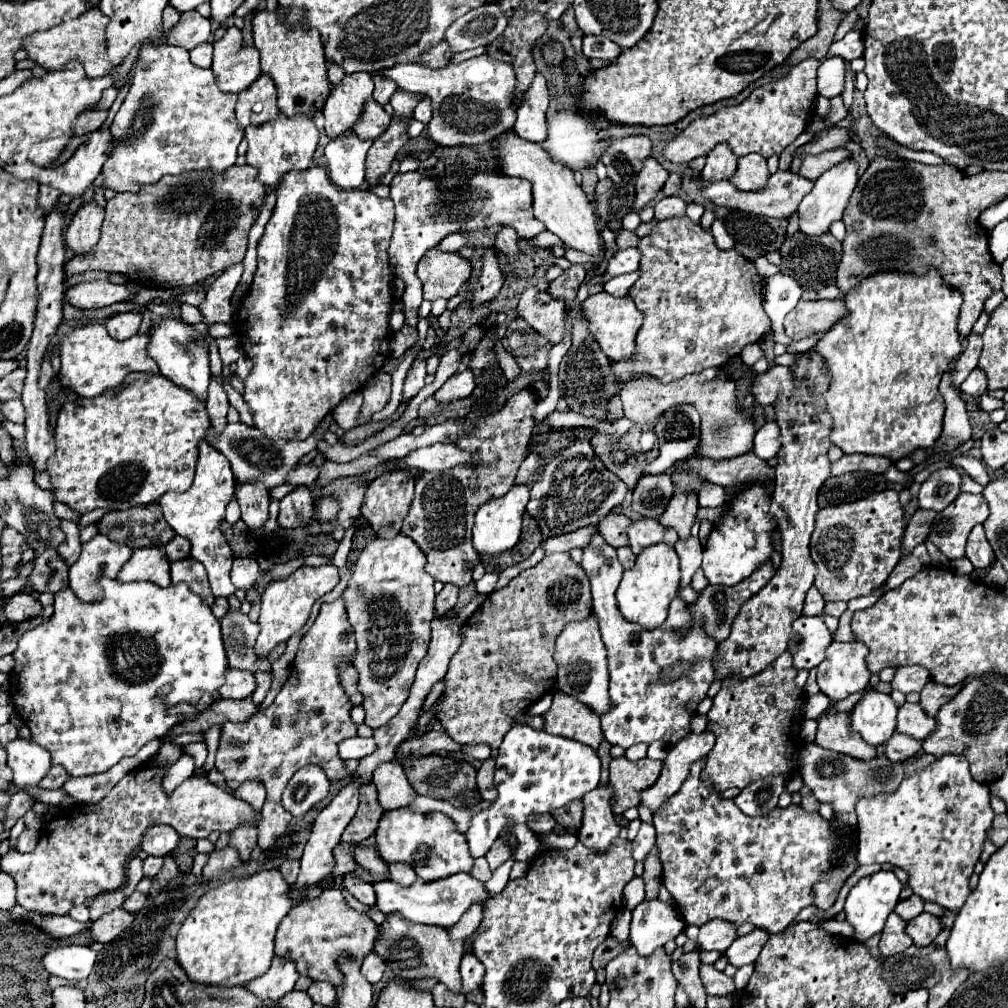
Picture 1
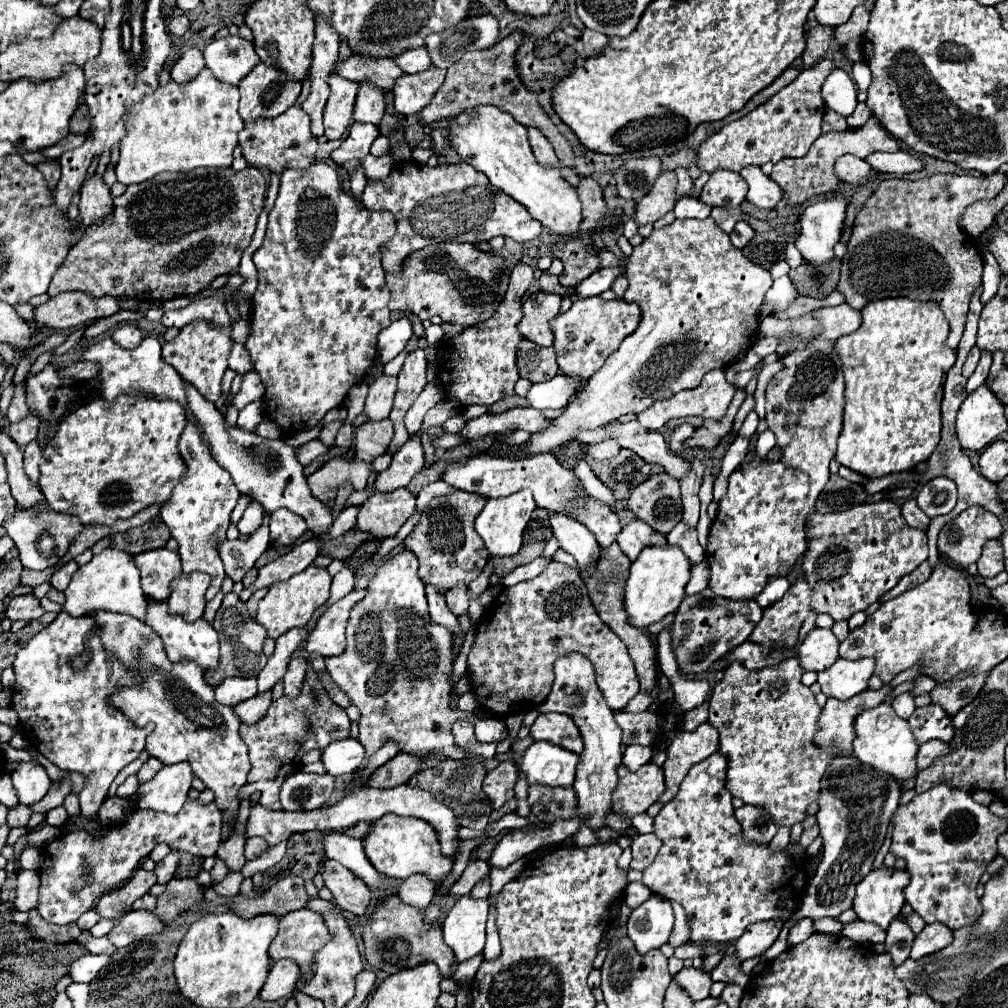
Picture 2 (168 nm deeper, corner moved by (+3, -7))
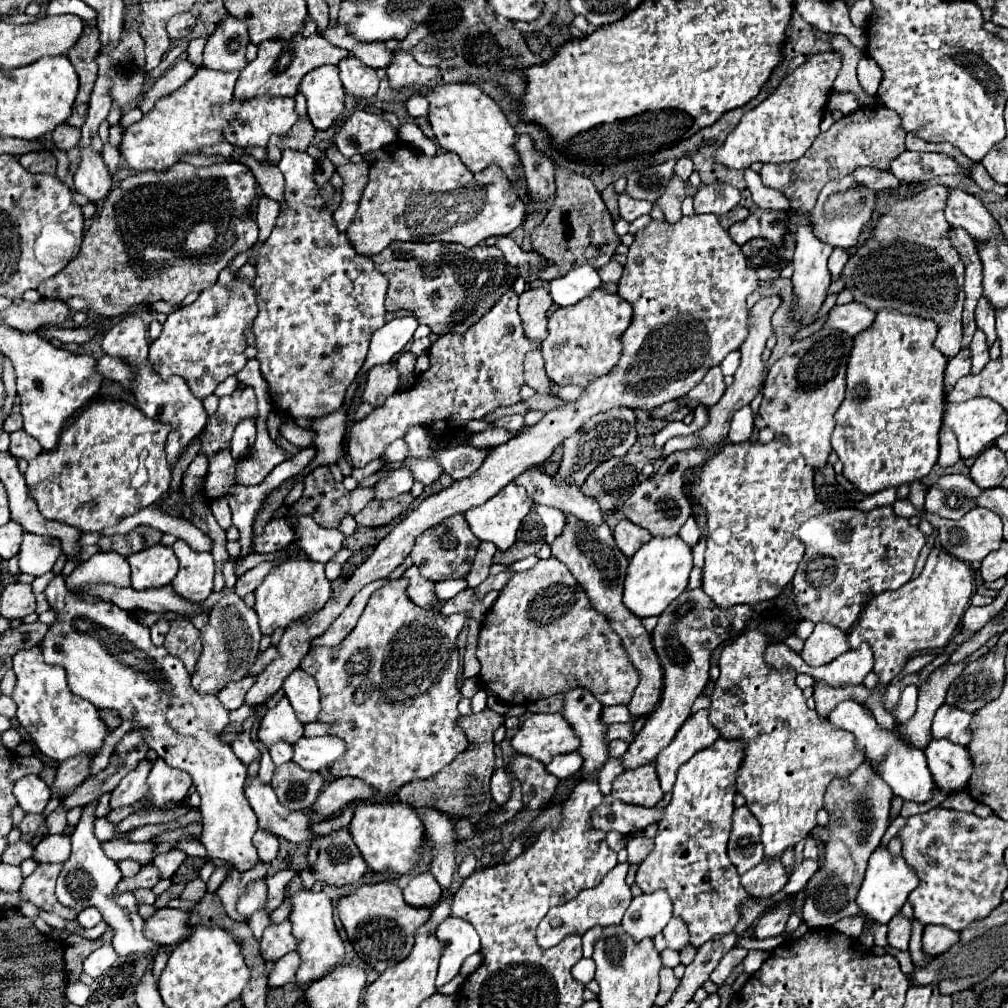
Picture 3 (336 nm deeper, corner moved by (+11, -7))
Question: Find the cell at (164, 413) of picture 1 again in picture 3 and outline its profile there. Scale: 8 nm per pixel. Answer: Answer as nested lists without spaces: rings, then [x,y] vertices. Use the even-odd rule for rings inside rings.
[[[96,400],[60,434],[60,442],[52,452],[40,452],[28,462],[24,478],[30,488],[30,496],[36,500],[42,516],[70,524],[80,532],[100,532],[106,526],[114,526],[118,520],[154,504],[168,492],[172,480],[172,470],[164,454],[168,432],[168,424],[148,418],[124,400]],[[134,474],[136,478],[145,480],[130,481]]]

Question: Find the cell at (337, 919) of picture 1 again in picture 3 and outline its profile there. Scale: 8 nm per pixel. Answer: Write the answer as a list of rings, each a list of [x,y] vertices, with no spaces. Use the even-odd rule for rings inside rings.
[[[284,920],[280,924],[270,924],[264,930],[264,936],[260,940],[260,954],[264,960],[278,960],[288,952],[294,952],[298,948],[300,940],[292,936],[290,920]]]

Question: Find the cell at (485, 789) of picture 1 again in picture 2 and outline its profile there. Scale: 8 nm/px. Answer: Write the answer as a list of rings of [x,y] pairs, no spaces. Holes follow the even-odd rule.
[[[500,762],[484,780],[484,792],[488,794],[494,808],[502,808],[510,798],[514,798],[514,784],[518,778],[518,768],[512,762]]]

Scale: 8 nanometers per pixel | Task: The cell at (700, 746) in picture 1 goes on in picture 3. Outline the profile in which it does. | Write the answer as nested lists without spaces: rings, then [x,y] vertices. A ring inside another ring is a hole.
[[[700,710],[700,712],[692,714],[682,724],[682,728],[674,736],[674,740],[656,758],[656,770],[658,770],[662,790],[670,792],[676,782],[678,768],[684,762],[688,762],[692,754],[708,748],[718,736],[720,734],[708,720],[708,710]]]

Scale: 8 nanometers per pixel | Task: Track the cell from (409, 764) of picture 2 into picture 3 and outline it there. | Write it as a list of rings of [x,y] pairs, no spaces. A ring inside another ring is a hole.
[[[334,778],[324,792],[316,798],[312,810],[320,814],[334,814],[340,812],[346,804],[358,800],[370,800],[374,796],[372,786],[368,786],[360,778]]]

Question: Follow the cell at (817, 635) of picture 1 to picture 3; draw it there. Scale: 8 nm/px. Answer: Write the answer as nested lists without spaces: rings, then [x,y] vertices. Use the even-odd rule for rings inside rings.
[[[820,622],[820,624],[816,624],[810,638],[804,642],[800,656],[810,666],[822,666],[822,664],[832,662],[834,658],[838,658],[840,654],[844,654],[848,650],[850,648],[848,648],[846,634],[842,630],[838,630],[836,626]]]

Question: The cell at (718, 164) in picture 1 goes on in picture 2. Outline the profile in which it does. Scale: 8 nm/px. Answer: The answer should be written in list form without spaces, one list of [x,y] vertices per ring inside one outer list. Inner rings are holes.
[[[716,170],[700,192],[700,200],[708,206],[736,208],[746,200],[748,184],[744,178],[730,170]]]

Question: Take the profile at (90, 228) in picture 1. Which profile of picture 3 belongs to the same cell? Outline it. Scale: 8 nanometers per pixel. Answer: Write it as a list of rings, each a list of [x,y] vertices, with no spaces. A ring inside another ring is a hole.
[[[84,148],[82,152],[82,164],[74,174],[74,188],[94,204],[100,204],[112,188],[112,178],[102,162],[102,156],[92,148]]]

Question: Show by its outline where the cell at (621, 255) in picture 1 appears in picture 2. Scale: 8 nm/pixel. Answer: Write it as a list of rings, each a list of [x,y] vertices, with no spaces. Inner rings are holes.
[[[600,268],[594,274],[590,274],[588,278],[584,278],[576,288],[574,288],[574,296],[576,298],[590,298],[590,296],[598,296],[604,290],[608,290],[612,286],[612,282],[624,274],[622,268]]]

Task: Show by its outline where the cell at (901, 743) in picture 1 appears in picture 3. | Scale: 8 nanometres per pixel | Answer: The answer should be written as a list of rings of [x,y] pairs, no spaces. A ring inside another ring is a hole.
[[[930,740],[924,754],[930,772],[942,790],[950,792],[964,788],[972,772],[972,762],[968,760],[968,750],[964,746],[950,744],[950,740]]]

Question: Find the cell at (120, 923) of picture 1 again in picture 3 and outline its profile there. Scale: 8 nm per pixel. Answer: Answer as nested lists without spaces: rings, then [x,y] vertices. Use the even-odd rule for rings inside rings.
[[[160,908],[150,918],[144,920],[144,936],[148,936],[152,942],[160,946],[176,944],[190,934],[186,922],[188,922],[186,912],[176,908]]]

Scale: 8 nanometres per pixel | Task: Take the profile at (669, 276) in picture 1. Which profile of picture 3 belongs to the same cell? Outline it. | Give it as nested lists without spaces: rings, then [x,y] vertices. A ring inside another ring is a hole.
[[[716,214],[684,216],[674,224],[652,220],[646,228],[636,232],[626,258],[628,262],[624,266],[624,276],[618,282],[618,296],[632,304],[634,316],[632,324],[622,334],[622,356],[618,364],[608,374],[590,380],[582,388],[578,400],[546,412],[538,424],[516,434],[508,442],[494,446],[474,474],[454,482],[438,494],[424,498],[418,508],[414,508],[376,546],[372,556],[356,568],[346,590],[342,590],[336,598],[330,598],[328,604],[316,612],[316,616],[308,616],[308,620],[286,628],[278,644],[280,656],[262,674],[258,674],[258,680],[246,694],[244,702],[248,706],[264,704],[282,686],[284,678],[298,668],[300,660],[310,650],[310,640],[320,636],[330,626],[330,622],[346,608],[348,600],[364,584],[386,578],[396,566],[400,566],[410,554],[416,536],[426,528],[440,524],[440,520],[456,512],[464,514],[468,508],[484,504],[484,500],[500,492],[520,472],[546,462],[554,448],[578,432],[592,416],[622,406],[650,412],[668,400],[682,398],[712,366],[718,366],[728,352],[740,348],[744,336],[748,334],[746,298],[758,288],[758,276],[754,268],[748,268],[740,246],[736,246],[730,234],[718,224]]]

